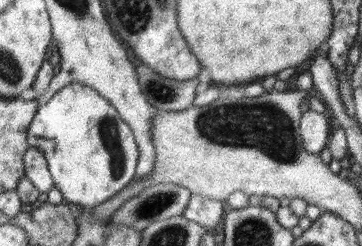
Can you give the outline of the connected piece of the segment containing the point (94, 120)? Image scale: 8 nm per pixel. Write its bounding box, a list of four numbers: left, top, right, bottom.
[27,84,139,209]

